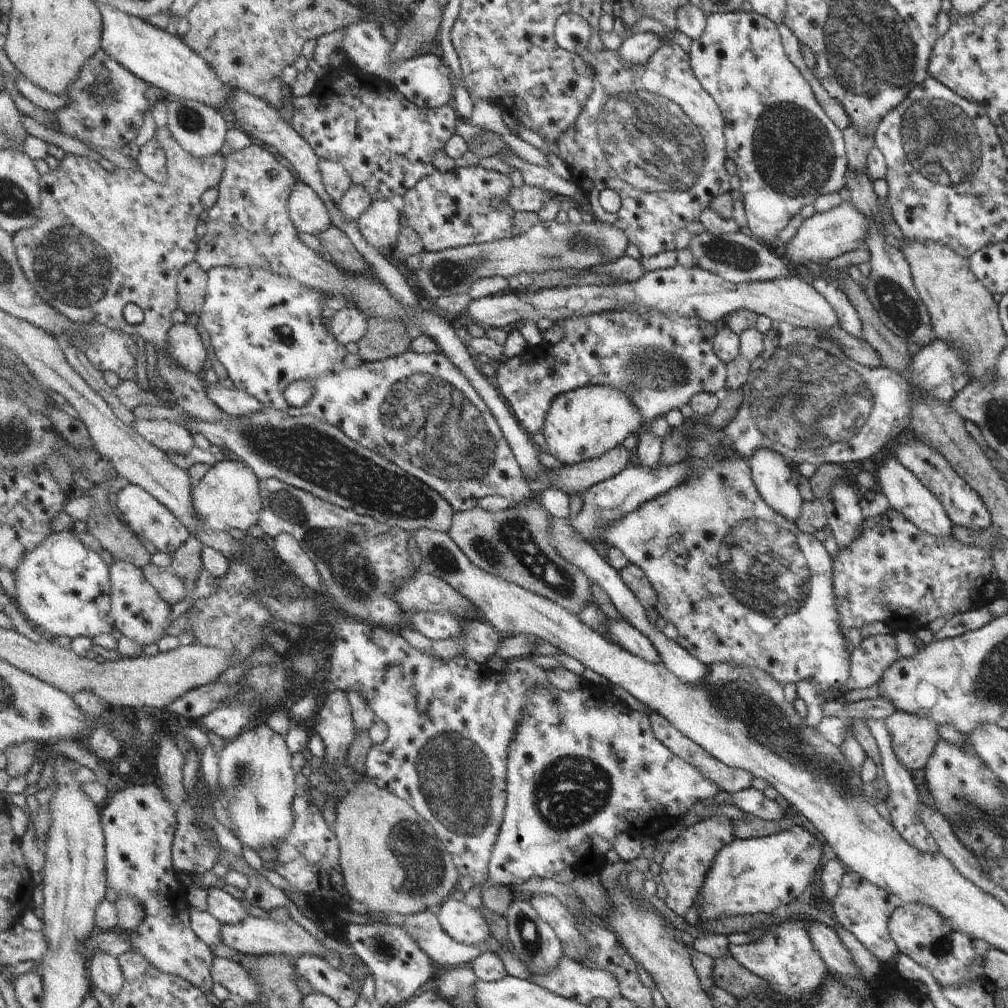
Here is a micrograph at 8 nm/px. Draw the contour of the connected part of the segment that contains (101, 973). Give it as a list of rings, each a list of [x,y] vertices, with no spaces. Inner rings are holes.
[[[97,952],[89,960],[90,979],[94,986],[107,994],[111,1000],[121,994],[125,986],[125,977],[118,958]]]

